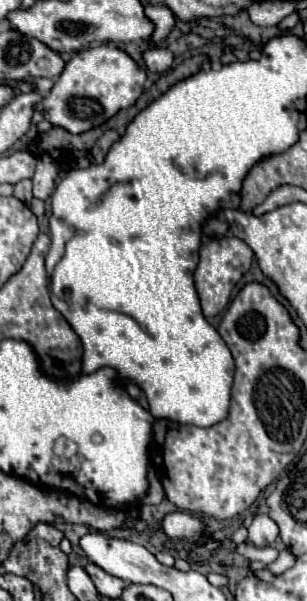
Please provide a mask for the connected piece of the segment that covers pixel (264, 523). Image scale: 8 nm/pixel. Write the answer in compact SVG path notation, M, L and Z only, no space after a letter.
M256 515L252 519L252 525L248 529L248 541L252 541L256 547L274 545L278 539L278 525L268 515Z

